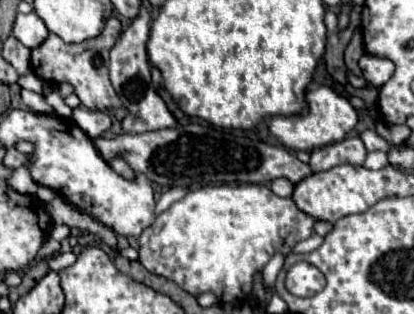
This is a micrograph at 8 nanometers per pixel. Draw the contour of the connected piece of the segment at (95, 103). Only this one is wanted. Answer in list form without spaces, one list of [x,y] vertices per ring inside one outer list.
[[[111,16],[103,28],[103,32],[91,40],[81,44],[65,44],[59,36],[49,34],[49,38],[35,50],[31,50],[31,68],[33,72],[51,84],[69,82],[81,104],[89,110],[109,110],[119,108],[121,100],[117,98],[111,82],[109,82],[109,50],[115,46],[117,38],[121,36],[121,22]]]

